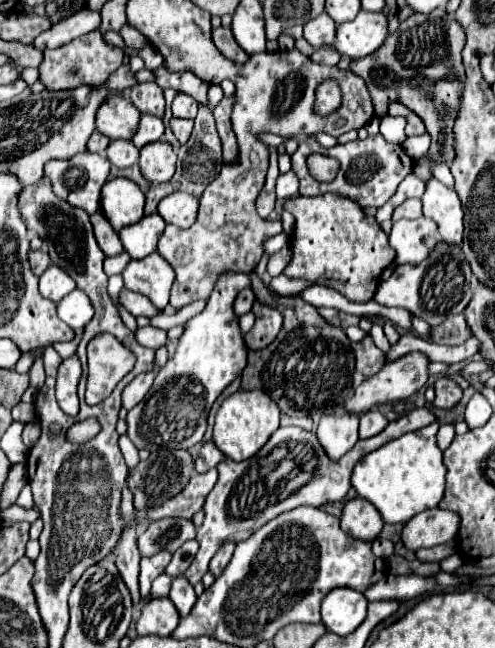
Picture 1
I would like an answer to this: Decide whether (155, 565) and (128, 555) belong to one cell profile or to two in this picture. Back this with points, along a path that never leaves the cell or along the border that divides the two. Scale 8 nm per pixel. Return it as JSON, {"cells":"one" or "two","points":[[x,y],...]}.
{"cells":"two","points":[[141,557],[141,561],[139,564],[139,588],[141,598]]}

